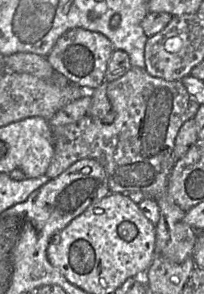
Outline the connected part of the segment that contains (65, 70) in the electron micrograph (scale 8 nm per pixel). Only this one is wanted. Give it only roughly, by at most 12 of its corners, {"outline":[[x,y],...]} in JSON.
{"outline":[[73,28],[47,61],[86,91],[106,82],[114,50],[103,34]]}

